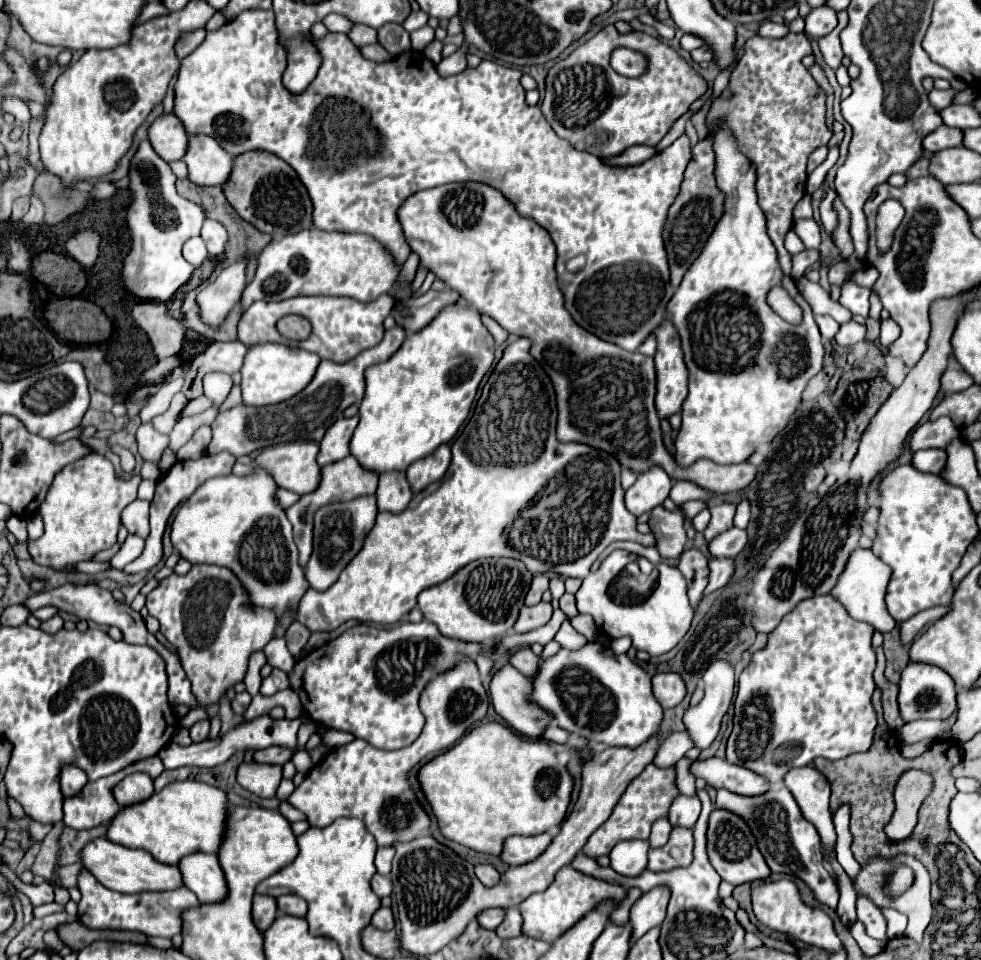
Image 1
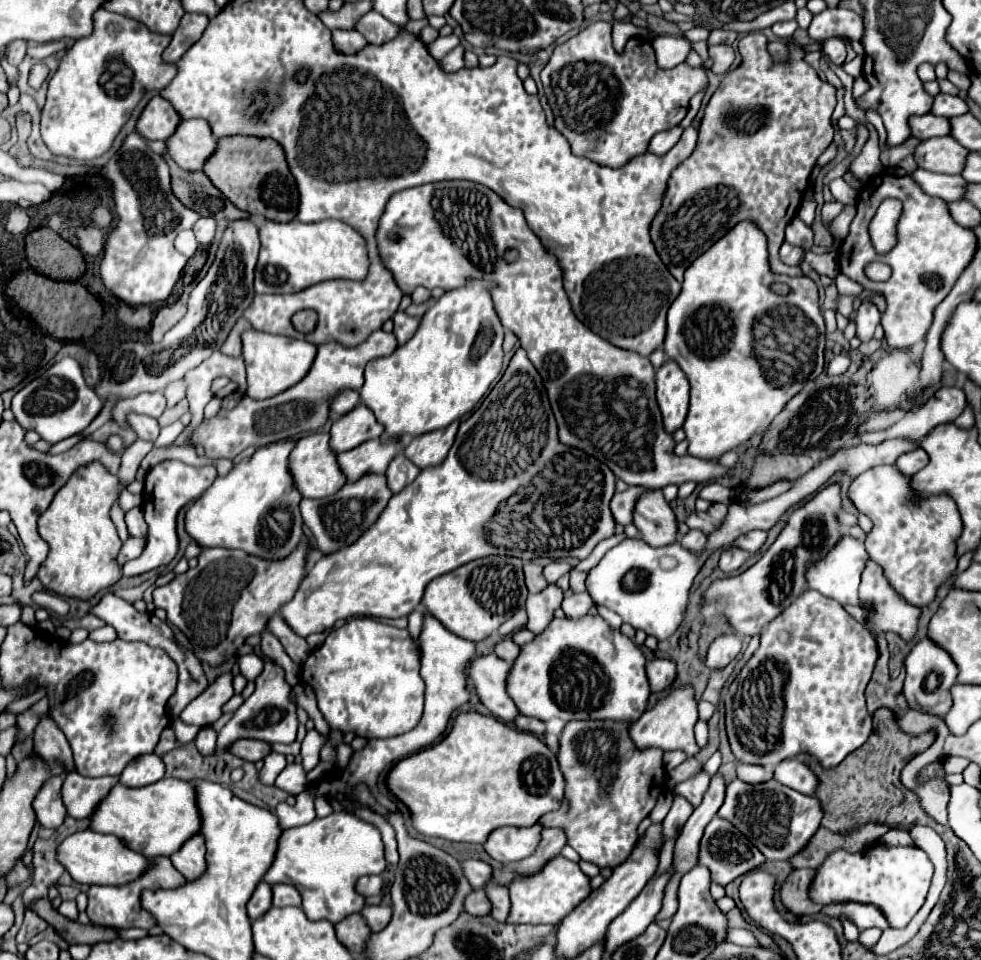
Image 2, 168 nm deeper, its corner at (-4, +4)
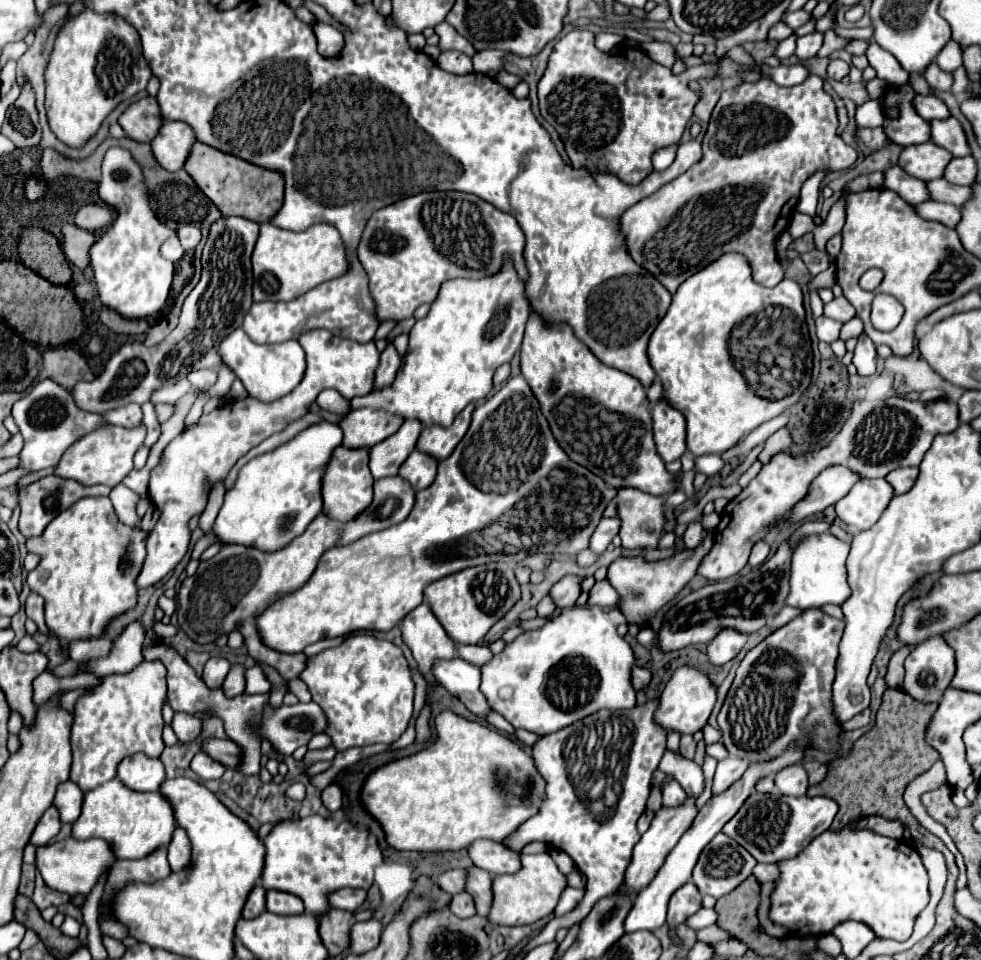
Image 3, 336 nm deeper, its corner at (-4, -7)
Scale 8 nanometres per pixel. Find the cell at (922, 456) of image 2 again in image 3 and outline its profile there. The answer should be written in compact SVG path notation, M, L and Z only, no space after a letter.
M901 467L901 469L891 471L885 479L887 483L891 483L895 495L899 495L899 493L907 493L915 485L917 475L919 475L917 467Z

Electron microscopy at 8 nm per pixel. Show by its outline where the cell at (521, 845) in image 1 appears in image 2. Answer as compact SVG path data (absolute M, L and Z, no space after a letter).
M533 824L529 828L515 828L515 826L499 828L491 832L483 848L491 858L503 864L523 860L531 856L539 846L541 832L543 832L543 824Z

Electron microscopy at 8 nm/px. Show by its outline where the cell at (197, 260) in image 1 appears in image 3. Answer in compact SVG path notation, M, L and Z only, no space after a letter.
M169 237L169 239L161 245L161 255L163 255L165 259L177 263L177 261L185 255L185 251L183 251L183 247L179 245L179 239L177 239L177 237Z

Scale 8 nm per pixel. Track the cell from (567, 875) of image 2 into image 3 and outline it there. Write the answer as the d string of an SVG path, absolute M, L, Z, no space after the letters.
M521 853L521 869L511 875L497 875L493 879L493 903L487 919L499 925L531 925L551 915L561 891L565 889L565 875L557 869L549 853L525 855Z

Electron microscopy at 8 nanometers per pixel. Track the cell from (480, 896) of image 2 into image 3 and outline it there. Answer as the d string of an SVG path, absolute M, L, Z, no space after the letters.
M467 893L453 895L451 901L449 901L449 907L451 907L451 913L455 913L457 917L471 917L471 915L475 915L475 903L473 903L471 895L467 895Z

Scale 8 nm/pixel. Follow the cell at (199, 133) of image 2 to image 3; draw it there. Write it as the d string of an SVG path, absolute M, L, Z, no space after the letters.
M163 121L159 133L151 141L151 151L157 163L167 171L183 169L187 151L195 141L195 133L181 121Z

